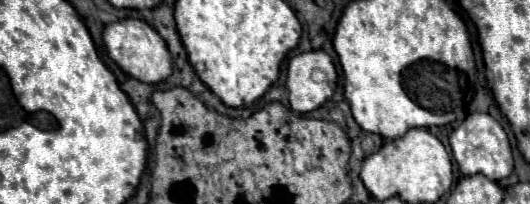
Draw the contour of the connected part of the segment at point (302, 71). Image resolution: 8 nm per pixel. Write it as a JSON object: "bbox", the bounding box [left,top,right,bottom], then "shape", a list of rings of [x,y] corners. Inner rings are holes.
{"bbox":[288,51,336,113],"shape":[[[308,51],[288,63],[288,95],[290,107],[298,113],[308,113],[332,97],[336,85],[336,69],[328,53]]]}

